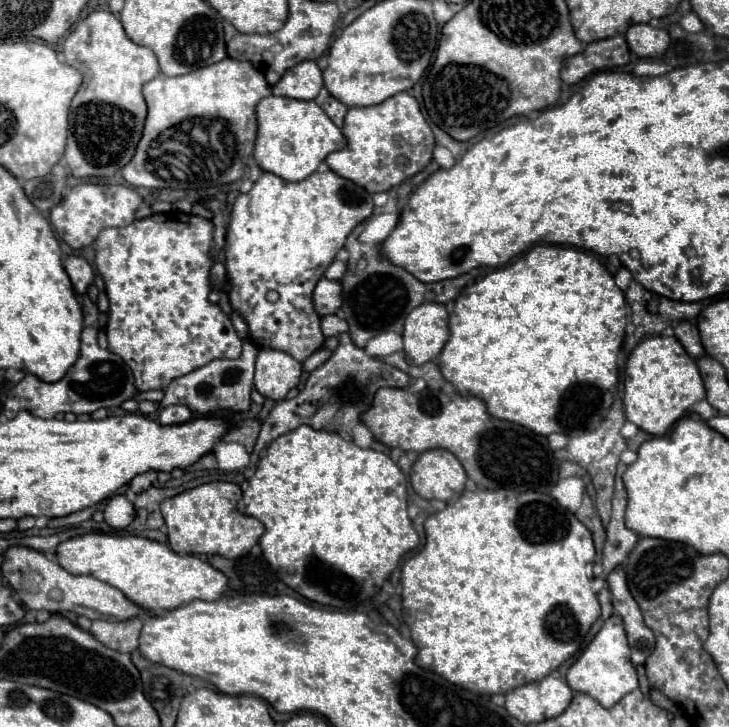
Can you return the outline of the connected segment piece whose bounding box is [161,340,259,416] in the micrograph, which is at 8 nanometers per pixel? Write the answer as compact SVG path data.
M253 340L243 342L243 352L235 360L213 360L207 366L201 366L193 370L191 374L185 374L177 380L173 380L167 390L165 398L161 400L161 408L167 408L171 404L185 404L199 416L219 416L227 412L247 412L251 408L251 390L253 390L253 370L255 370L255 358L259 348L253 344Z

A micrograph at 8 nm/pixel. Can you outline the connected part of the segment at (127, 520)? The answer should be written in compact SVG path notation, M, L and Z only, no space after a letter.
M119 494L119 496L113 496L113 498L107 502L103 514L105 514L105 522L107 522L111 528L121 530L121 528L127 528L127 526L133 522L135 508L133 508L133 504L131 504L123 494Z

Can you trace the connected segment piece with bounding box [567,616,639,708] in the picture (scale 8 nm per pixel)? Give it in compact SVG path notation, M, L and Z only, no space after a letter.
M611 616L599 634L591 640L591 644L583 650L577 662L567 670L567 684L575 692L585 692L593 696L603 708L611 708L617 704L625 694L633 692L637 684L637 672L631 664L631 652L627 646L627 636L623 630L623 620L619 616Z

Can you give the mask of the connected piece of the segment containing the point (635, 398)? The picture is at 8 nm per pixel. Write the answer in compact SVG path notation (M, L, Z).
M649 336L635 346L625 368L623 406L627 420L653 436L663 436L697 400L705 398L697 362L675 336Z

